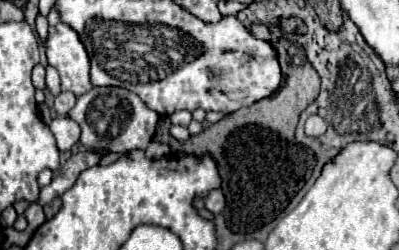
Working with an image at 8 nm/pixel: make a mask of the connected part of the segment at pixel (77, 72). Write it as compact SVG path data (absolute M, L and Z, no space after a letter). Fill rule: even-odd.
M60 22L48 28L48 38L44 42L48 64L60 74L62 92L74 92L76 96L86 94L92 88L90 82L90 58L80 42L76 30Z

